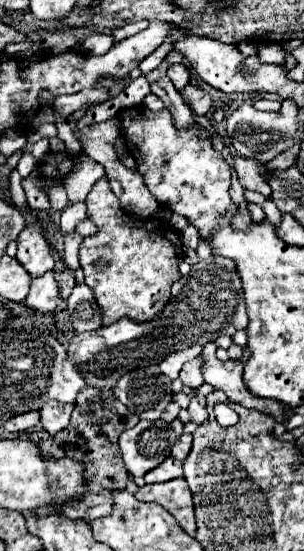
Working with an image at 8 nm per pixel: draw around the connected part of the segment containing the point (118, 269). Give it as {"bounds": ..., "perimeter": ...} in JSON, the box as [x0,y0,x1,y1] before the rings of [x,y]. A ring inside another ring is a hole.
{"bounds":[80,176,184,326],"perimeter":[[[106,176],[90,190],[86,206],[88,218],[96,224],[98,232],[82,240],[80,266],[86,284],[92,288],[94,298],[104,312],[104,326],[122,316],[134,318],[136,322],[152,320],[168,302],[172,282],[180,278],[178,264],[184,258],[184,246],[179,233],[164,223],[162,226],[160,220],[138,220],[122,210]]]}

